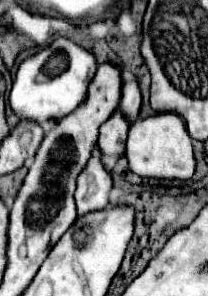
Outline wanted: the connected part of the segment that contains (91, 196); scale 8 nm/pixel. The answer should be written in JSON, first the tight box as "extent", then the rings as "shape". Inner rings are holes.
{"extent":[76,145,112,215],"shape":[[[98,145],[92,149],[90,161],[86,169],[78,175],[78,189],[76,189],[76,205],[78,215],[86,215],[88,211],[98,211],[108,207],[108,193],[112,189],[112,175],[102,165],[102,153]]]}

